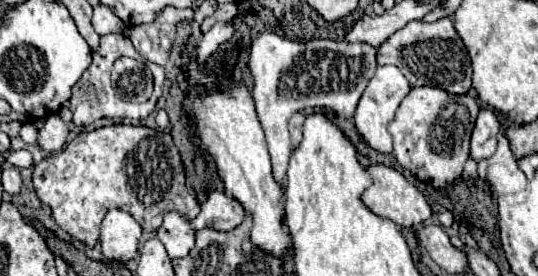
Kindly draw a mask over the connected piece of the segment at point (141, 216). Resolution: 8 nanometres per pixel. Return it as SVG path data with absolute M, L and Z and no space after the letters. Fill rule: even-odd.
M103 126L77 134L65 150L41 160L33 170L37 198L51 208L53 220L75 240L93 248L107 210L127 210L145 232L161 226L165 212L177 210L193 220L199 214L195 196L187 196L185 170L171 136L145 126Z

